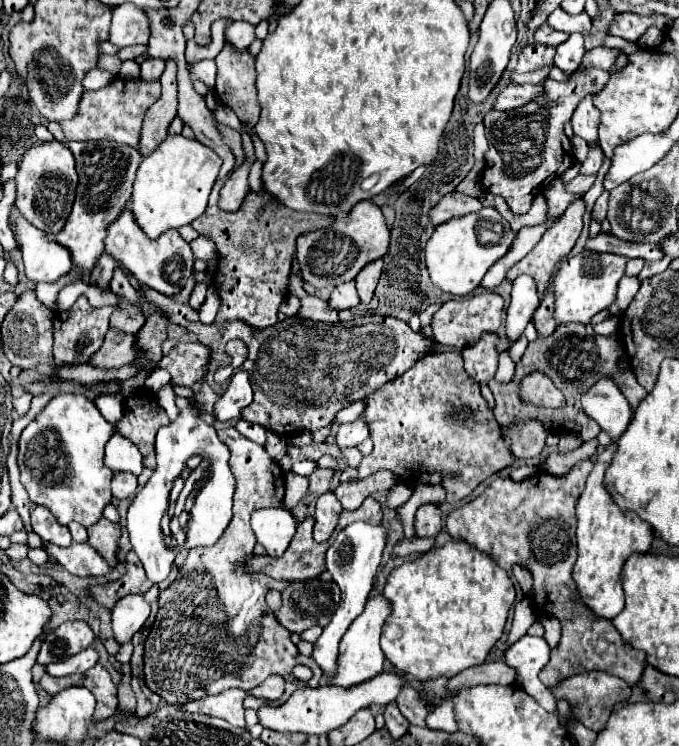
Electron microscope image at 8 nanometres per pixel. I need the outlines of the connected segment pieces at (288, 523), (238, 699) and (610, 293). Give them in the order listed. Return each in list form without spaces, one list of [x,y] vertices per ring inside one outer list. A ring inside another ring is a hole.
[[[258,509],[252,513],[252,531],[270,557],[280,557],[294,537],[296,519],[288,509]]]
[[[228,689],[222,691],[220,695],[212,695],[212,697],[204,697],[204,699],[196,699],[196,701],[188,701],[184,705],[178,705],[184,711],[190,713],[206,713],[212,717],[220,717],[226,719],[230,725],[234,727],[244,727],[244,697],[248,693],[240,691],[240,689]],[[240,703],[240,705],[238,705]]]
[[[588,249],[578,253],[576,257],[564,261],[552,281],[552,291],[556,297],[554,319],[558,323],[574,323],[574,321],[590,323],[592,315],[606,309],[616,299],[618,281],[622,279],[622,275],[626,271],[626,263],[628,263],[628,259],[624,259],[622,255],[592,253]]]

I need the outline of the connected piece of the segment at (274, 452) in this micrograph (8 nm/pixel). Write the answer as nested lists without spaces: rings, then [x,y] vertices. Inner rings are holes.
[[[268,431],[268,439],[266,439],[266,451],[268,455],[272,455],[276,461],[280,461],[286,453],[286,439],[276,435],[276,431]]]

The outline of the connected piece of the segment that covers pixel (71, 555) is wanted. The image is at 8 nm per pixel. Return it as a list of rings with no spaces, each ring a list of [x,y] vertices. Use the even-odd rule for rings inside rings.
[[[48,543],[48,547],[44,549],[72,575],[88,577],[88,575],[106,575],[110,571],[108,563],[88,543],[72,543],[70,547],[56,547]]]

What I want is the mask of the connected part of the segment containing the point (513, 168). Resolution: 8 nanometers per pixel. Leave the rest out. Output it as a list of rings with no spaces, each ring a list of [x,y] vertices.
[[[584,69],[584,73],[578,71],[566,83],[546,79],[542,83],[544,93],[532,103],[526,103],[516,111],[488,111],[488,115],[484,115],[482,123],[486,127],[486,139],[490,147],[484,153],[486,169],[482,183],[490,193],[502,195],[514,215],[526,213],[532,205],[532,199],[544,193],[548,185],[562,177],[562,173],[574,163],[572,143],[564,135],[564,125],[570,121],[578,101],[586,93],[600,91],[608,79],[610,73],[600,69]]]

